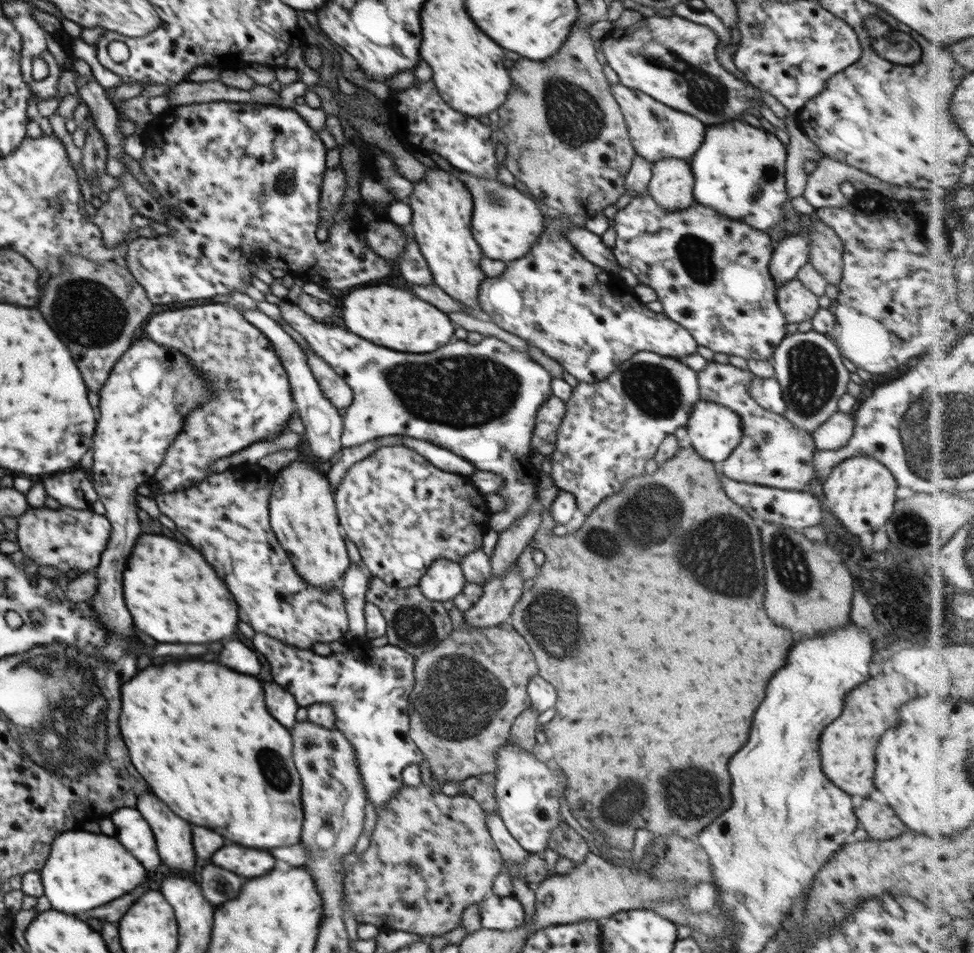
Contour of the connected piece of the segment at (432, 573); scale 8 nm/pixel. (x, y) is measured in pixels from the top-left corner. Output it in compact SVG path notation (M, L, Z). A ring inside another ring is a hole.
M439 558L428 568L418 586L424 597L443 603L459 596L466 582L459 563Z

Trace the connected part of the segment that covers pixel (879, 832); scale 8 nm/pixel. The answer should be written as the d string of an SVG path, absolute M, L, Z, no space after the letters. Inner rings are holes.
M864 799L860 806L854 808L854 812L871 839L894 839L909 830L899 818L896 818L896 813L888 803L880 804Z

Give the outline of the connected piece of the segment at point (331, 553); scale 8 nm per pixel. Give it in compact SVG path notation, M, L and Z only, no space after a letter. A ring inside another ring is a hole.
M295 460L290 466L282 468L276 473L272 484L269 500L269 523L274 531L280 546L287 552L289 559L294 563L294 569L300 578L304 579L310 587L332 591L332 587L339 586L344 573L351 566L342 526L339 523L335 498L330 489L327 475L322 475L312 462Z

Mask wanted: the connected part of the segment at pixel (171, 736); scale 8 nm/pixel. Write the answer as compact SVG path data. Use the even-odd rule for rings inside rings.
M194 660L194 662L168 662L162 666L148 666L142 672L138 672L132 680L125 682L121 686L121 704L122 714L119 716L119 727L121 737L124 739L127 749L130 750L131 763L142 774L142 778L148 782L147 785L150 786L150 790L164 804L168 804L174 814L178 814L180 818L184 818L192 824L206 826L206 828L214 830L216 834L230 838L242 846L250 846L250 848L272 848L272 846L278 848L300 843L303 827L303 806L301 776L293 761L293 738L288 728L280 724L271 714L268 714L266 704L264 704L264 690L256 678L246 676L246 674L238 674L238 672L234 672L222 664L216 664L216 662L198 662L198 660Z

